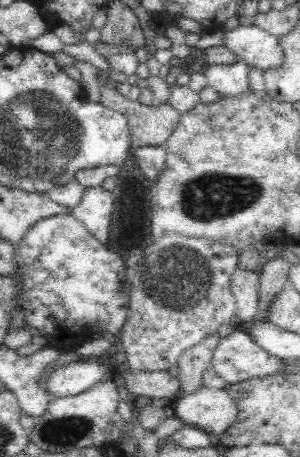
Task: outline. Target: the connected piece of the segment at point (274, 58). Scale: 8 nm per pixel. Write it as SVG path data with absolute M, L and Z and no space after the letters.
M253 24L223 31L226 44L248 66L261 70L277 68L283 62L283 49L277 37Z

